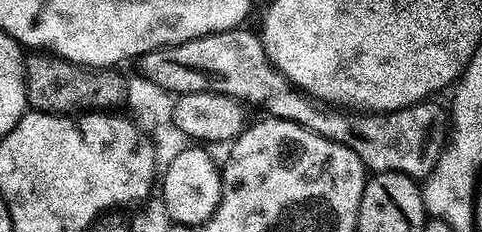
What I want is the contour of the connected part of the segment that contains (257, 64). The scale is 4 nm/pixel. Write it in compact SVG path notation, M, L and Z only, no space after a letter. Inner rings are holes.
M246 27L220 31L212 35L204 35L192 39L188 43L169 45L167 49L157 49L137 58L137 72L141 76L156 83L171 95L179 93L219 93L233 97L239 103L263 105L265 112L272 117L279 117L285 121L296 123L308 131L320 134L324 139L332 139L336 143L346 145L362 160L367 170L374 173L403 173L415 179L429 178L434 172L434 165L445 149L448 140L448 113L445 108L433 105L433 100L418 101L403 109L391 109L388 113L362 113L349 115L340 111L331 111L326 107L319 107L313 100L295 89L282 73L271 65L266 58L262 46L262 38L257 32L249 33Z

